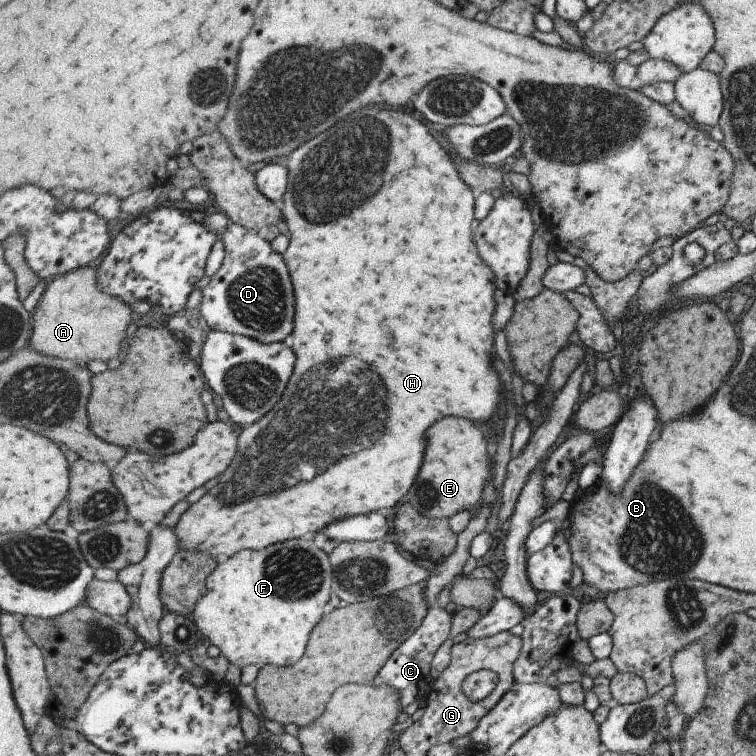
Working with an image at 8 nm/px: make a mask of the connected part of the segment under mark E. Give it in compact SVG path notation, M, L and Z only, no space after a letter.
M447 416L431 426L427 438L425 462L405 498L427 518L452 519L463 510L477 516L483 508L483 494L493 466L487 440L483 438L479 425L469 418Z

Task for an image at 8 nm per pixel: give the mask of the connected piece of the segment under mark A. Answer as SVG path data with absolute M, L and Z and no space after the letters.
M91 266L54 277L45 288L32 313L33 334L29 346L41 354L63 360L73 360L73 362L84 365L91 360L109 362L113 356L117 356L121 352L119 349L121 341L127 339L127 328L133 320L131 305L121 298L105 294L97 282L97 268L91 268Z

